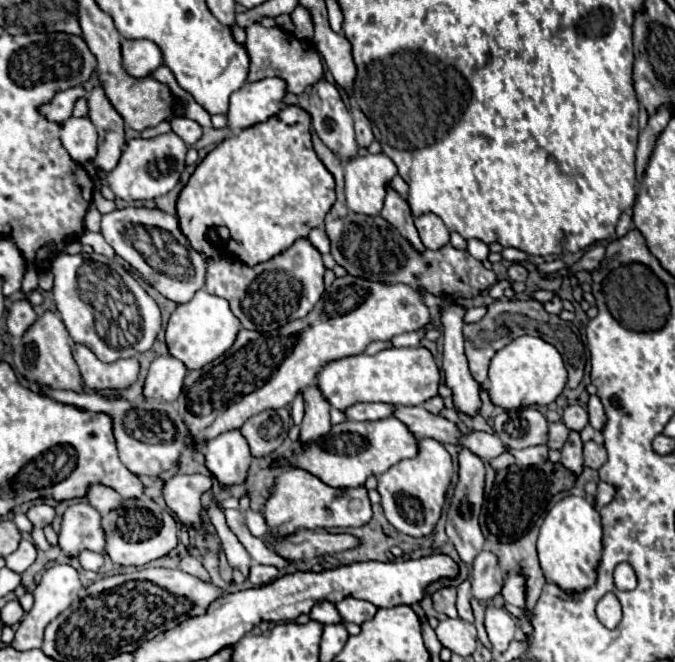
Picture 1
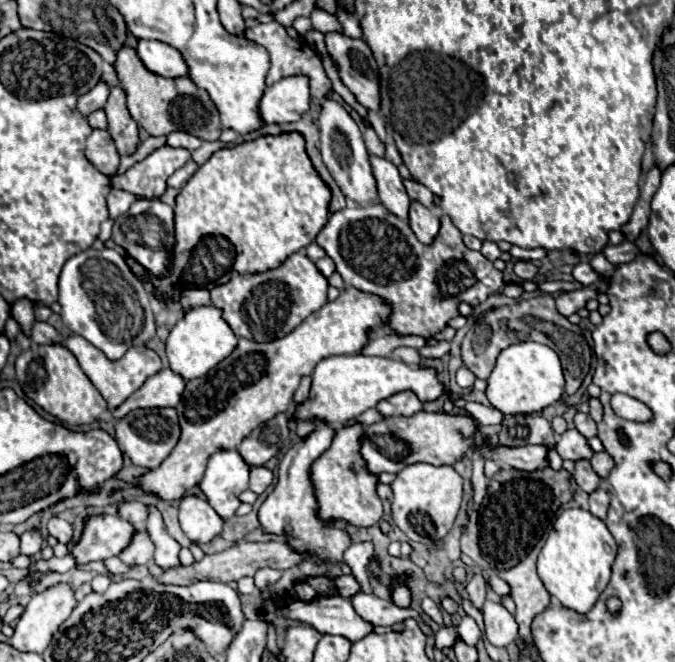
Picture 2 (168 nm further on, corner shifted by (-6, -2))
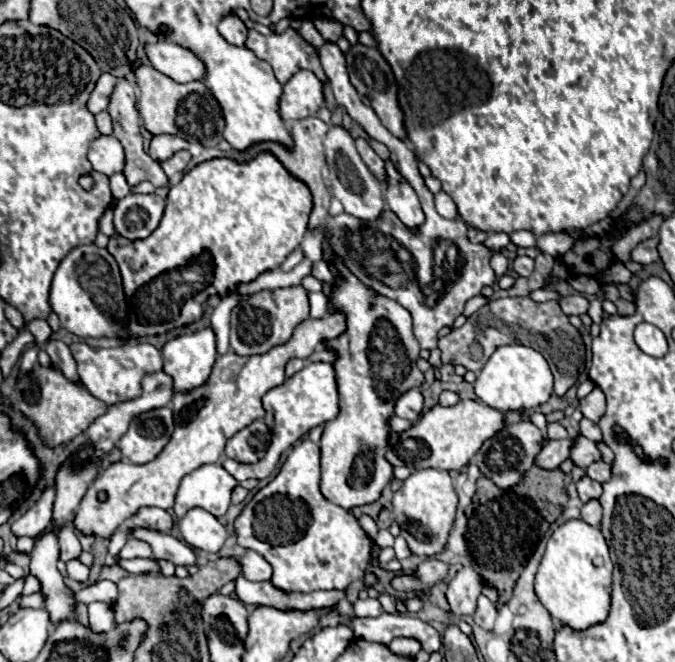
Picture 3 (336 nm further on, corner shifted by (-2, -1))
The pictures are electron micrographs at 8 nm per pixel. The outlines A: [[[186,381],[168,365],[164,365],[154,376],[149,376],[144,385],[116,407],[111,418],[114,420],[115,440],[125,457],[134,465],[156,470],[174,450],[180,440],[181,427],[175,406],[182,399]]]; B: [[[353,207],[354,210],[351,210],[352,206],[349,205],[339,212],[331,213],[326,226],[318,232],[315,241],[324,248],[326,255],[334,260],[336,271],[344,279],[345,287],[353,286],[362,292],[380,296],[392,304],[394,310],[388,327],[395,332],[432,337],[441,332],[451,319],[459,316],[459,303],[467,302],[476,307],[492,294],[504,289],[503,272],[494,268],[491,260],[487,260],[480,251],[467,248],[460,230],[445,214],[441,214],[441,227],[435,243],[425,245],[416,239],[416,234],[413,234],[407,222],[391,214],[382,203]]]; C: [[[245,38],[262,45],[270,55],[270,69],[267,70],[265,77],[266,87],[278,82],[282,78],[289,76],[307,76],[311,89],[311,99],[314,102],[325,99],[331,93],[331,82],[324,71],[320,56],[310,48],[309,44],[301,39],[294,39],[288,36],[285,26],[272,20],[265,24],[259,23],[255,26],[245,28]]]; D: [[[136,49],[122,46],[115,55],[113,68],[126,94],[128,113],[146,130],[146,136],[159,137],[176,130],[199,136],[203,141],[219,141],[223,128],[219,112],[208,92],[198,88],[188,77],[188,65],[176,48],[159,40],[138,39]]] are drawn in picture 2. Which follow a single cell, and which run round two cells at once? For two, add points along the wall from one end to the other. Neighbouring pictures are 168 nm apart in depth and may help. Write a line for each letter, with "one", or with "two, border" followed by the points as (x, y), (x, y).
A: two, border (174, 407), (138, 407), (114, 420)
B: one
C: one
D: two, border (135, 50), (140, 62), (149, 71), (172, 78), (179, 76), (187, 77)

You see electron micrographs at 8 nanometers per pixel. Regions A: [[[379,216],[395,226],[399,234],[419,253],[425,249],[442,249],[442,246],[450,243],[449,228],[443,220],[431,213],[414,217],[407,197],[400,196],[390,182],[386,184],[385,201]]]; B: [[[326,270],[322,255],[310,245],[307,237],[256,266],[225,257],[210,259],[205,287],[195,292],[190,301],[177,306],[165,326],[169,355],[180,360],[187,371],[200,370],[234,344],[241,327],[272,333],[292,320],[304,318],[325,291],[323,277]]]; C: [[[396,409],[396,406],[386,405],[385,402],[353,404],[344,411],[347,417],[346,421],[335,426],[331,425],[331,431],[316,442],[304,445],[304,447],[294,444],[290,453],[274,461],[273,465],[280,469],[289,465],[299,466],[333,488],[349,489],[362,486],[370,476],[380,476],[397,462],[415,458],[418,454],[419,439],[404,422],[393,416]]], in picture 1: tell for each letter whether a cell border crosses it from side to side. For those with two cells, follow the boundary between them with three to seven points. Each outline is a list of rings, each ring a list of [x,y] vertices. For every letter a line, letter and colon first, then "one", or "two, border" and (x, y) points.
A: two, border (414, 217), (414, 226), (425, 248)
B: two, border (204, 288), (209, 293), (218, 295), (227, 302), (231, 312), (241, 326)
C: two, border (392, 416), (361, 421), (347, 419)

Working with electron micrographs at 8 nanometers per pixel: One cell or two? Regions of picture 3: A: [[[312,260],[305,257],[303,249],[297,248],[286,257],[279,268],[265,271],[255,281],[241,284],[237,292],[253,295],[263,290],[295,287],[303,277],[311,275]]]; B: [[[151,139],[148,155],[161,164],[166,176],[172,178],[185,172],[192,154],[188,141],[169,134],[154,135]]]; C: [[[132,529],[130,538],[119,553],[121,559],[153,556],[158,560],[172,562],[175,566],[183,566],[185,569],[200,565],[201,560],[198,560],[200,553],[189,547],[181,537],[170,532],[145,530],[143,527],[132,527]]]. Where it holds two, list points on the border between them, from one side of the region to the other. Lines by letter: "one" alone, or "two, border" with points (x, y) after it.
A: two, border (305, 257), (290, 270), (285, 271), (279, 268)
B: two, border (189, 150), (178, 150), (160, 163)
C: two, border (131, 536), (144, 540), (153, 555)

